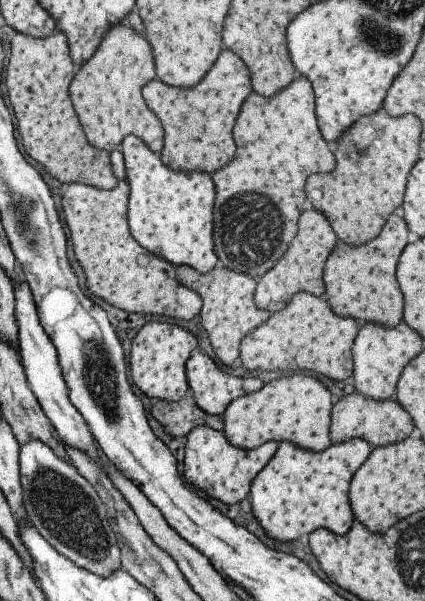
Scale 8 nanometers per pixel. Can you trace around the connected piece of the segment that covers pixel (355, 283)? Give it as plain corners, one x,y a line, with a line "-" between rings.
400,208
388,216
380,234
358,248
336,244
324,264
324,288
328,296
328,306
334,314
344,318
354,318
362,322
372,322
378,326
396,326
402,320
402,294
394,280
394,268
402,248
408,244
408,230
404,220
398,216

